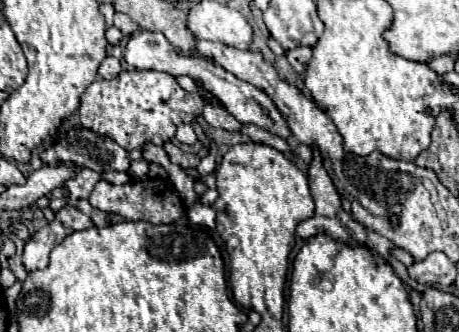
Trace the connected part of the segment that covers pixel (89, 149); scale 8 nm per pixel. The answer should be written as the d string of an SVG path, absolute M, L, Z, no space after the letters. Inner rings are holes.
M69 128L69 140L61 138L41 154L41 162L47 166L75 164L79 168L91 168L95 172L129 168L129 152L111 138L99 136L89 128Z

